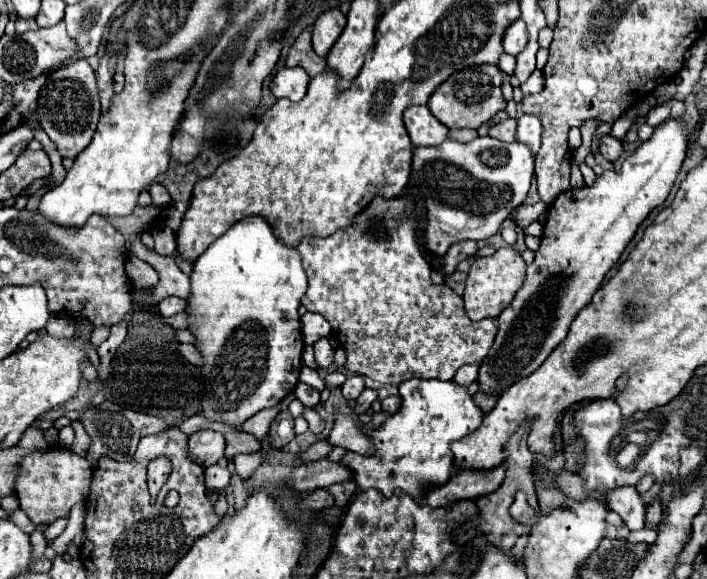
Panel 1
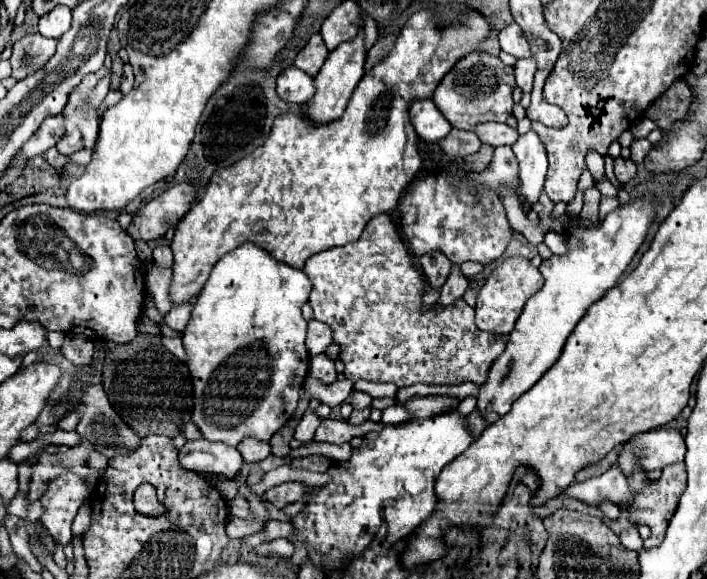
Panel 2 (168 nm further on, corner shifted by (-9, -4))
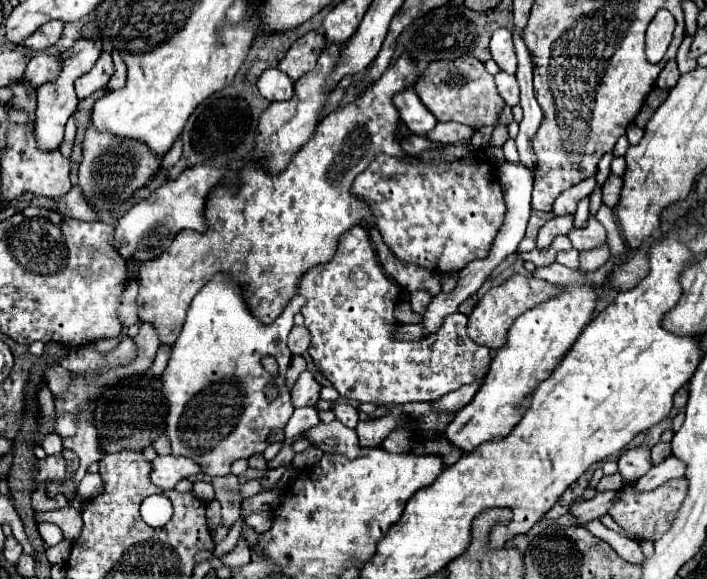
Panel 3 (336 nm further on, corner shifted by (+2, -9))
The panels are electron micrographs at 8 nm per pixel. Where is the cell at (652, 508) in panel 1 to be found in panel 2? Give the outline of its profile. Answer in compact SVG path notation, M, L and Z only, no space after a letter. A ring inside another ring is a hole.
M671 464L667 468L663 468L663 474L659 480L651 482L649 486L645 486L641 492L637 492L633 496L633 500L629 502L627 510L625 510L625 516L629 522L633 522L635 526L649 526L651 528L651 538L645 540L645 548L651 548L651 546L659 546L661 540L665 538L665 530L667 530L667 524L671 520L671 516L675 514L677 510L677 504L679 504L679 498L681 494L685 492L685 486L687 486L687 472L685 472L685 464Z

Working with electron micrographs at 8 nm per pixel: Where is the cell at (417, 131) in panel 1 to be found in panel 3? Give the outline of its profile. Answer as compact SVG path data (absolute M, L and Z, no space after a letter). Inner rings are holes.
M406 89L394 97L394 107L400 113L400 119L408 125L414 135L426 135L436 127L436 117L424 107L414 89Z

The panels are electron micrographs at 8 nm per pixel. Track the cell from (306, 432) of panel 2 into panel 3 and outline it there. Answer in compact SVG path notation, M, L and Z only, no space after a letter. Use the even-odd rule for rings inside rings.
M286 443L286 445L278 451L278 455L274 457L274 461L272 461L272 463L268 463L268 469L278 467L278 465L284 465L284 463L290 463L292 459L294 459L294 449L292 449L292 445L290 445L290 443Z

